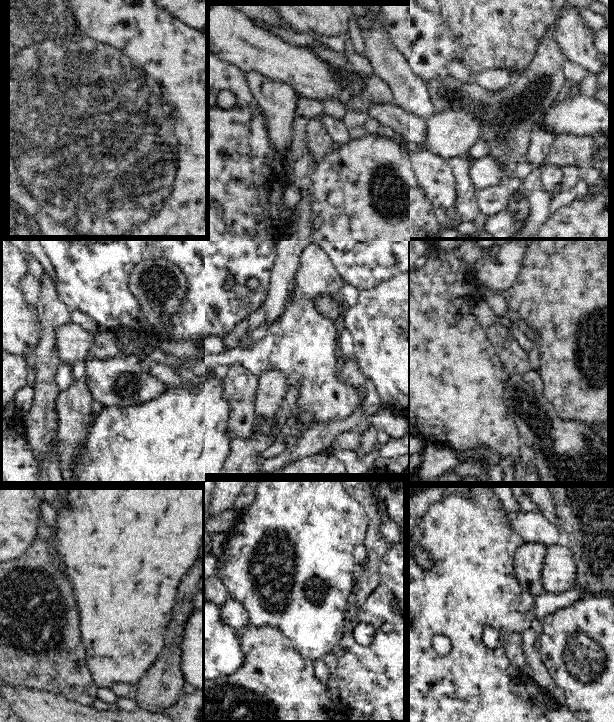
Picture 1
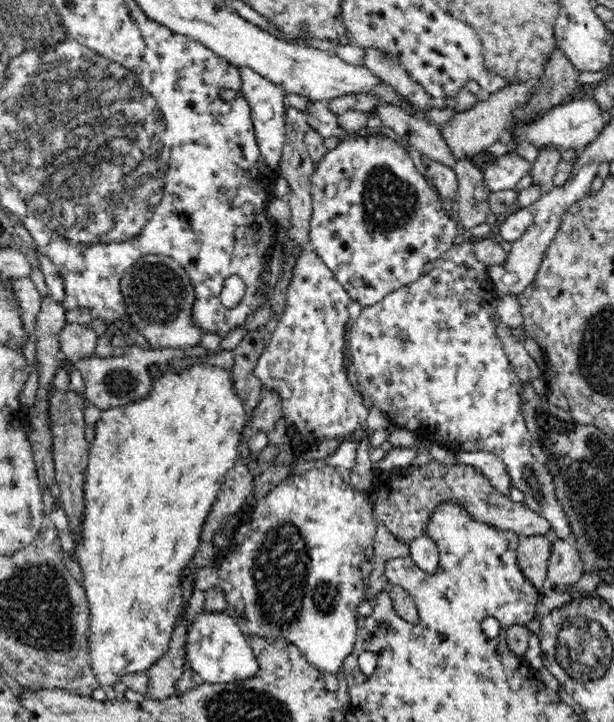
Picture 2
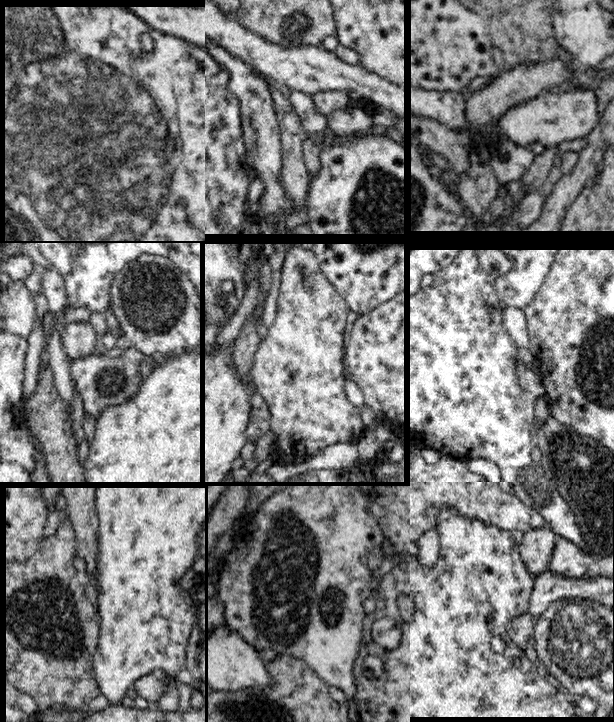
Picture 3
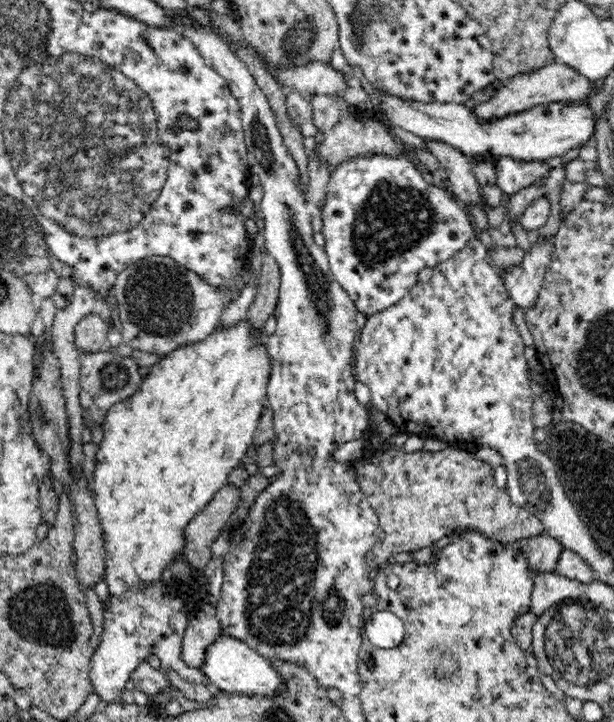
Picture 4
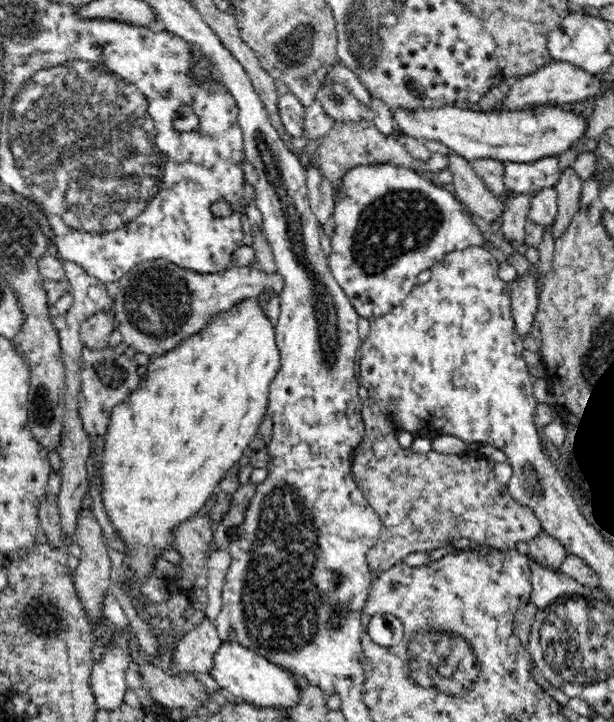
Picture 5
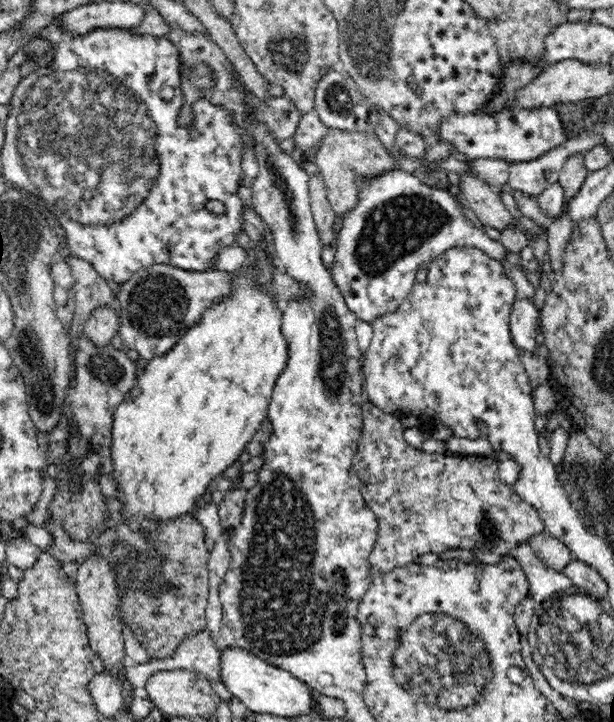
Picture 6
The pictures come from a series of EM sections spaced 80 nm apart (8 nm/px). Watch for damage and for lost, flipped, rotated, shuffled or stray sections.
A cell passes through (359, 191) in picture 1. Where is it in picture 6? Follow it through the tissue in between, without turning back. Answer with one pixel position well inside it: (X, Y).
(400, 224)

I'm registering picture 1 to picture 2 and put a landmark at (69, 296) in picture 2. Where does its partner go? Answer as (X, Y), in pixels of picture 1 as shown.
(71, 295)

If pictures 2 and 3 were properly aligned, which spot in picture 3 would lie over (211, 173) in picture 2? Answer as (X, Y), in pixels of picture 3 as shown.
(205, 166)

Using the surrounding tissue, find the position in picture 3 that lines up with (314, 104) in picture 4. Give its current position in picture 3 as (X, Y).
(308, 97)

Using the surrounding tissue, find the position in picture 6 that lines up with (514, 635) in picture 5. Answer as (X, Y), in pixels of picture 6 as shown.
(514, 635)

